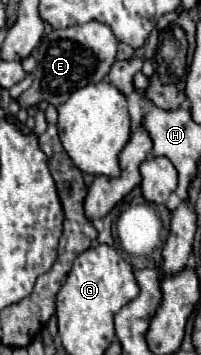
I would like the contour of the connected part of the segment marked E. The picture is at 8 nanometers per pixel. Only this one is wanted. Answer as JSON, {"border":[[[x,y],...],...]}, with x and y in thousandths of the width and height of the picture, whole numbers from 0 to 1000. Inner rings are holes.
{"border":[[[433,62],[393,73],[353,73],[323,85],[264,85],[174,141],[184,192],[164,208],[164,237],[95,276],[104,304],[149,304],[194,287],[244,287],[264,299],[313,293],[353,259],[413,248],[453,231],[493,231],[532,214],[552,180],[572,175],[582,107],[532,68]]]}

